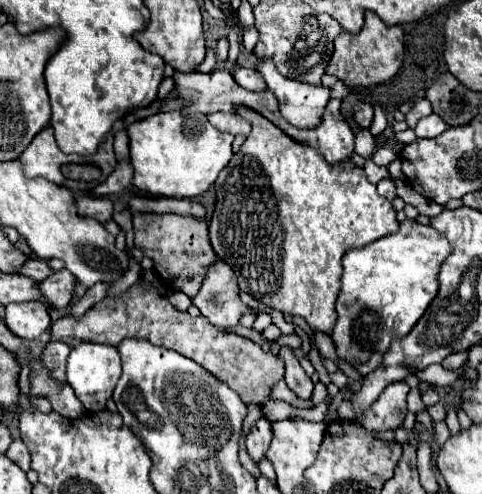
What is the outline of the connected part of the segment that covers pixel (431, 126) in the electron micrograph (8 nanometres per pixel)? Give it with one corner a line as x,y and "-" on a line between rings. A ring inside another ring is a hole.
431,113
429,117
423,117
423,119
417,123
415,133
417,133
417,137
423,137
423,139
435,139
435,137
439,137
445,129
447,129
447,125
443,123
443,119
437,117
435,113

